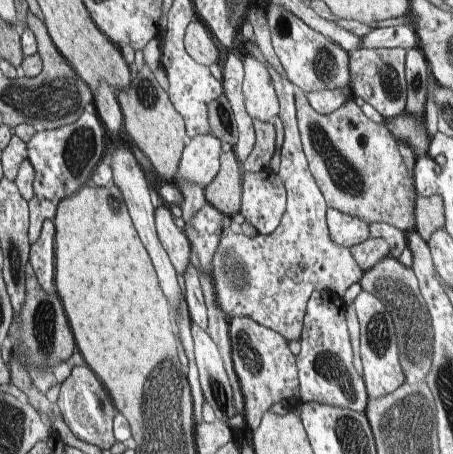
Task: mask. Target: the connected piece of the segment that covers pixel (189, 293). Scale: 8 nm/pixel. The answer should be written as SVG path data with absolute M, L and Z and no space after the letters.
M189 263L189 267L183 276L186 280L183 297L189 310L191 323L196 323L200 329L204 329L204 331L207 332L207 308L199 281L199 273L191 263Z

